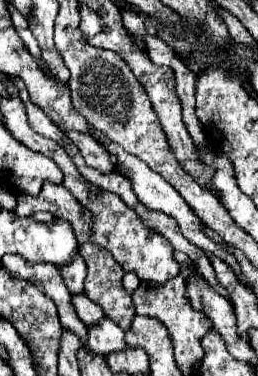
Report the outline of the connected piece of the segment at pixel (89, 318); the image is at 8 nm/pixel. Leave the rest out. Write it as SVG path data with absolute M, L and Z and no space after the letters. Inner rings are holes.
M74 295L74 297L72 297L72 305L74 305L78 317L82 319L82 323L84 323L86 327L92 327L92 325L96 325L100 319L104 319L102 309L100 309L94 301L90 301L86 295Z

